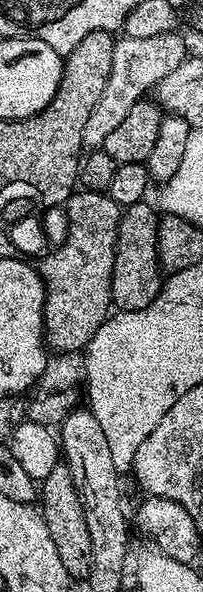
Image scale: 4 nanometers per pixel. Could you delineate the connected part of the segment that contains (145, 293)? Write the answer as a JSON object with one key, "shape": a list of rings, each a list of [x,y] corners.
{"shape":[[[150,202],[134,203],[128,207],[122,208],[119,216],[119,228],[117,229],[117,249],[113,257],[113,277],[111,278],[111,301],[118,310],[121,311],[136,311],[137,309],[145,309],[145,305],[153,302],[159,296],[159,290],[163,288],[165,282],[164,272],[159,265],[159,221],[161,218],[160,212],[154,206],[150,207]]]}

